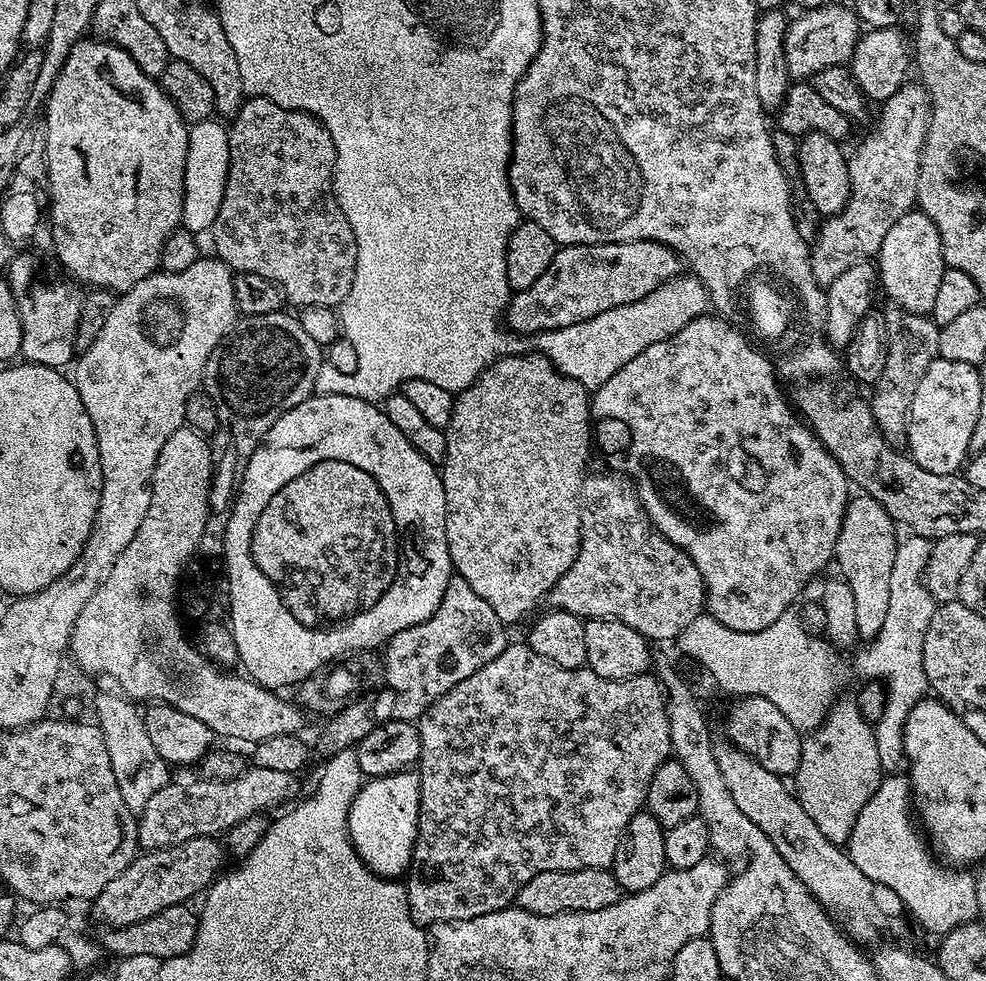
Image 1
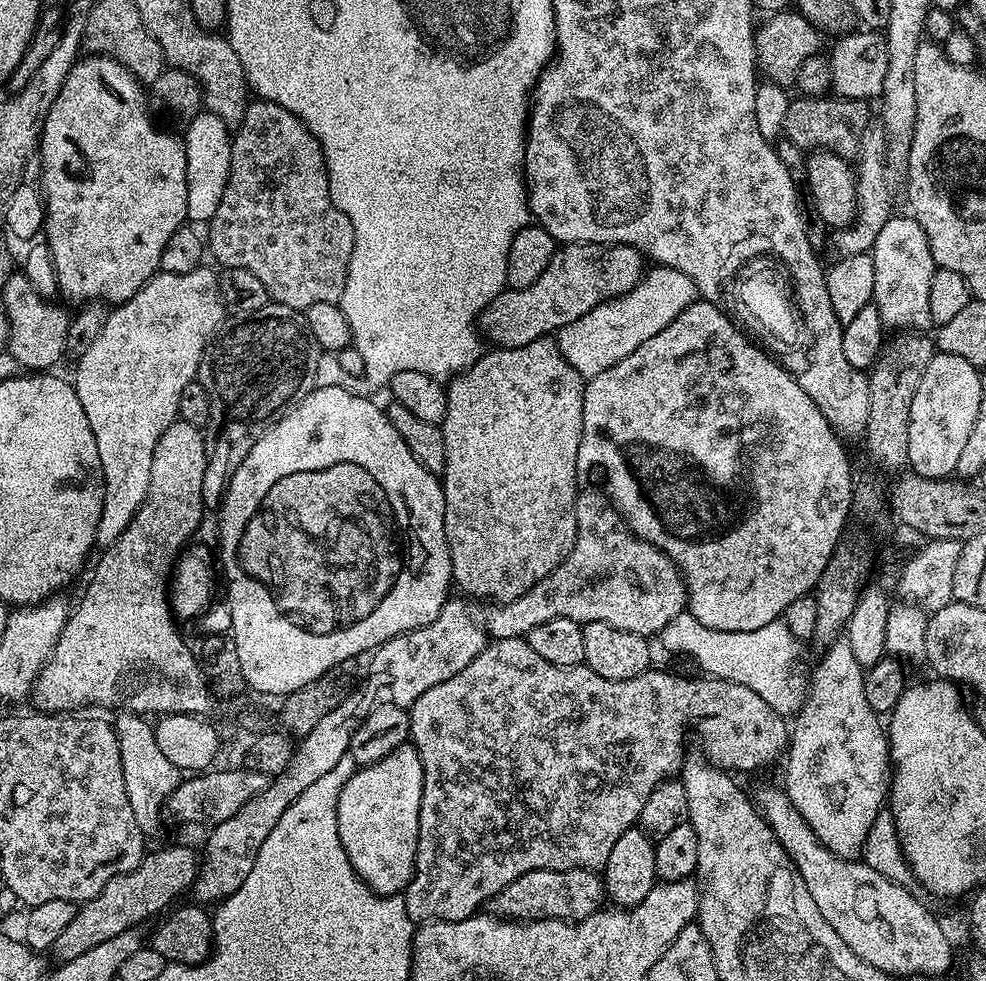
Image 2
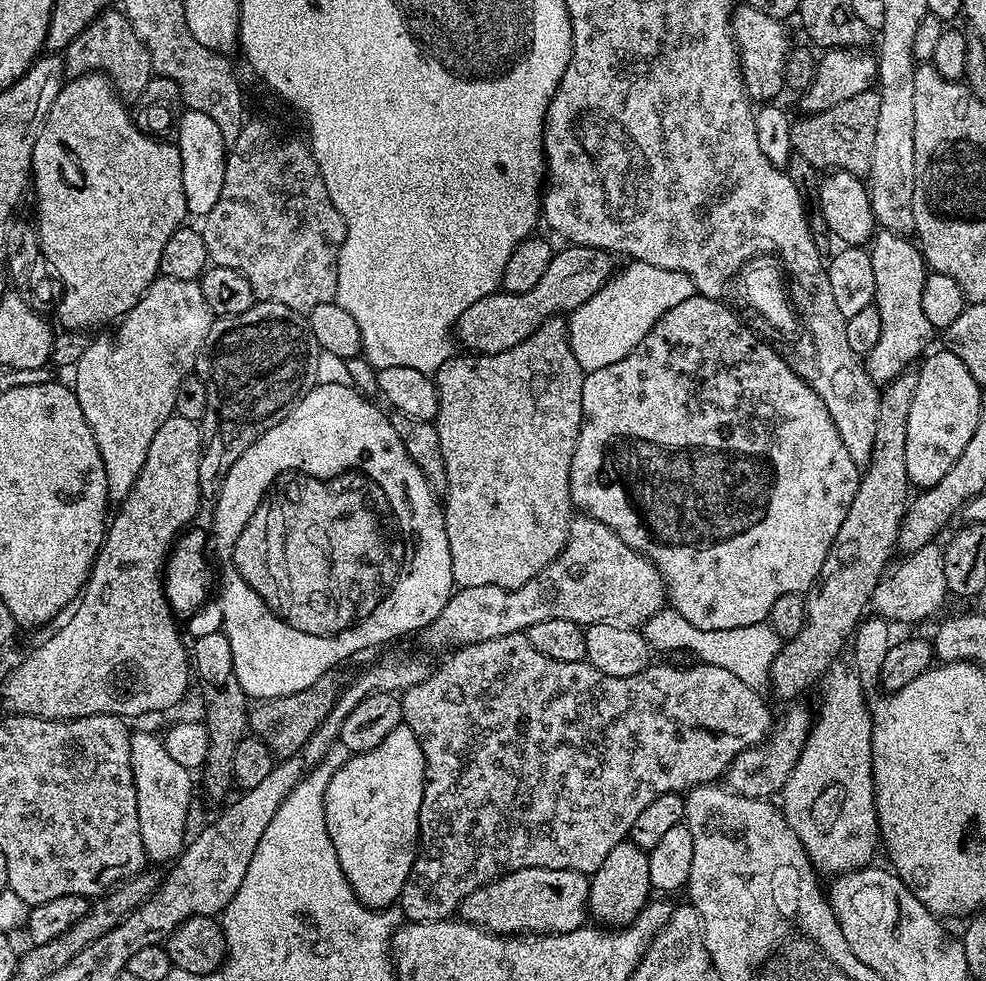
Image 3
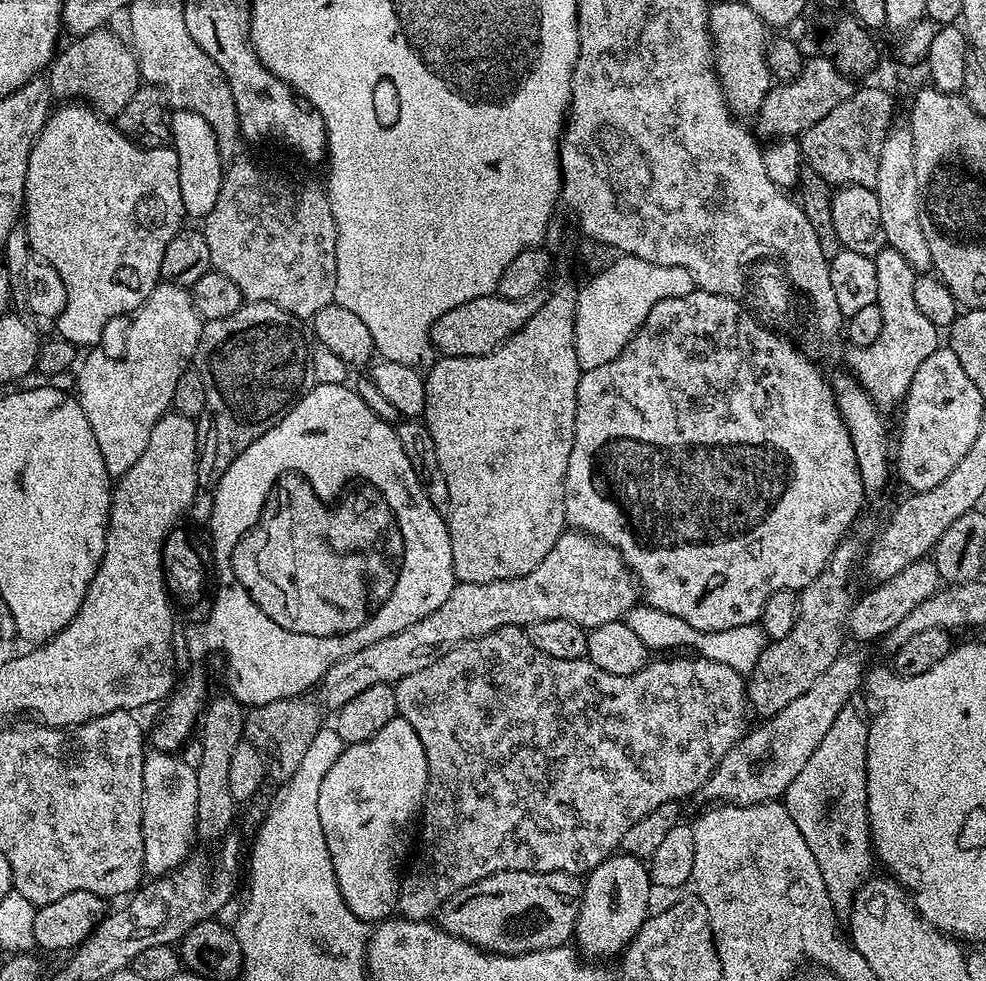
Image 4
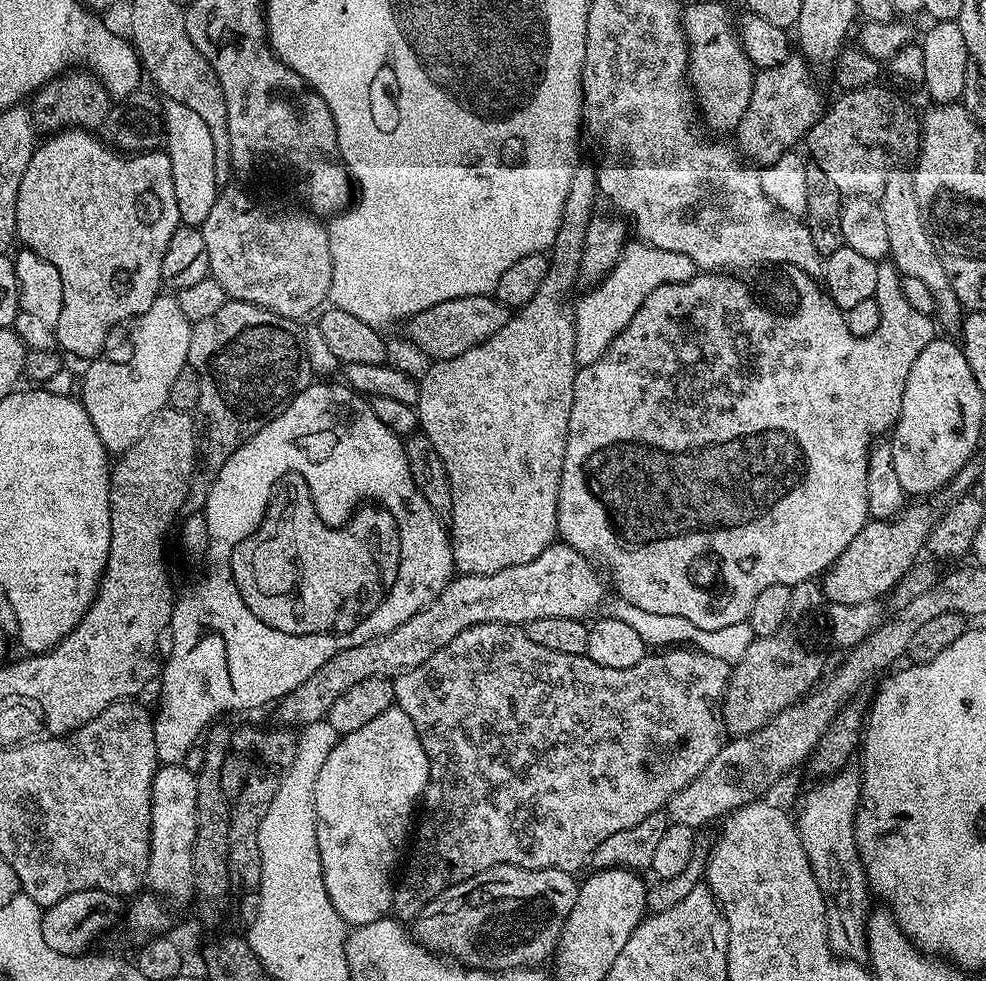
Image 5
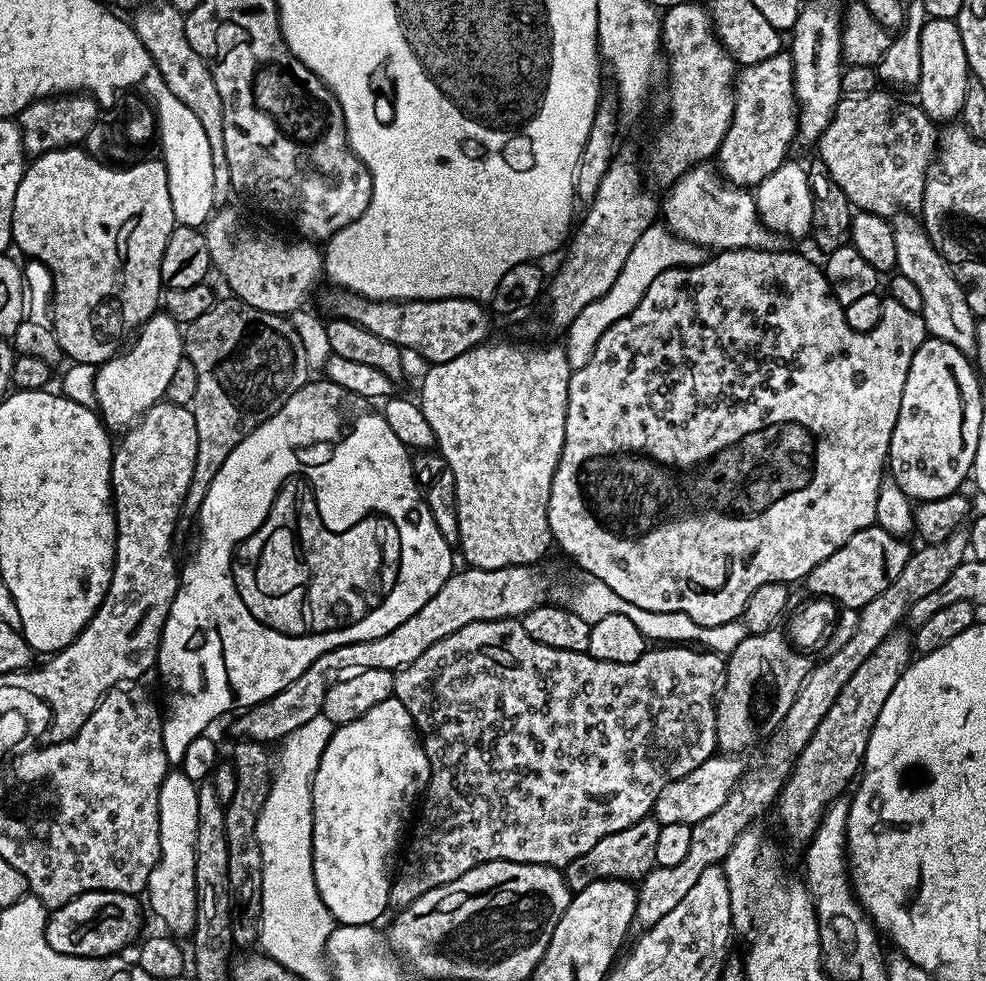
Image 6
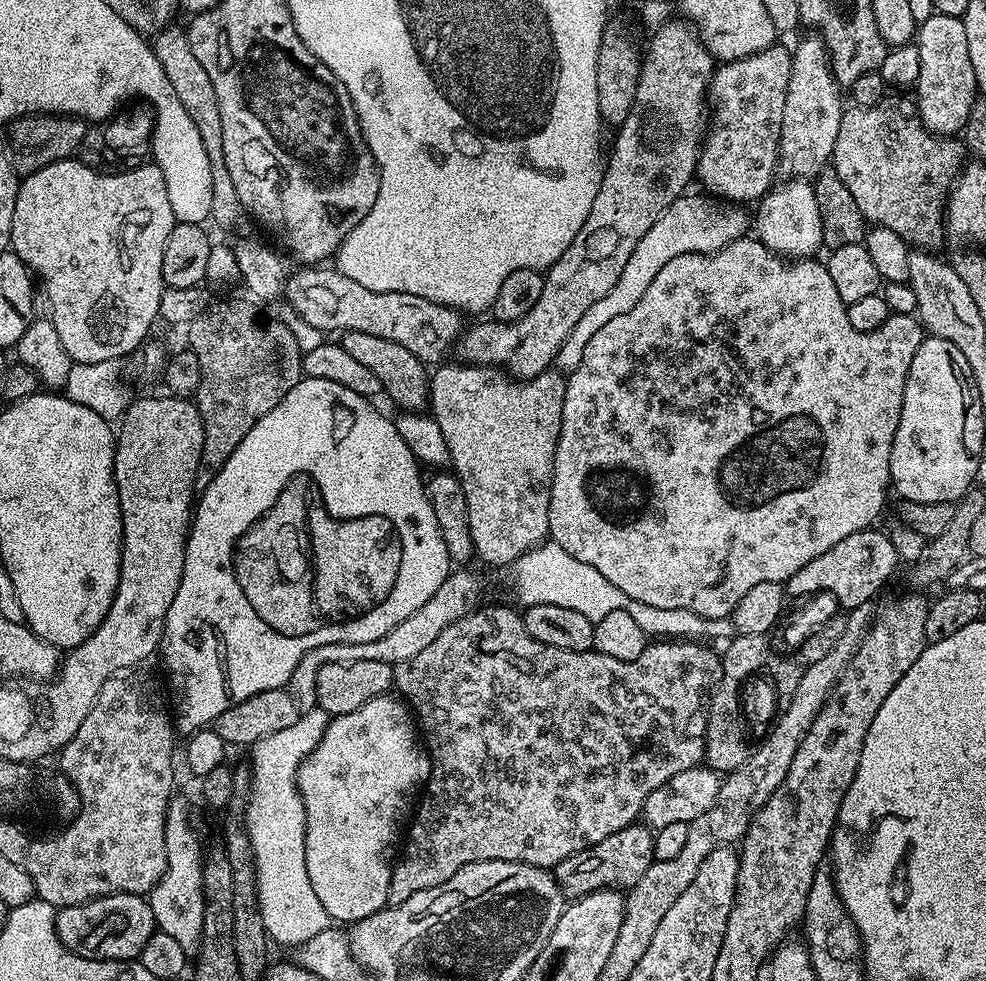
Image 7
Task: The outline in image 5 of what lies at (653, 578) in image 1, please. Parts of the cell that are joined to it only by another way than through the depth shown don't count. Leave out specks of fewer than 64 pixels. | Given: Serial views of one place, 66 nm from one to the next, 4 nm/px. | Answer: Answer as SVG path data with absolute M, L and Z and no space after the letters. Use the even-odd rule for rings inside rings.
M554 542L549 548L542 550L542 554L538 554L538 558L534 558L534 562L526 562L522 566L510 566L506 570L498 570L498 574L457 575L448 581L448 585L442 590L442 594L438 594L438 598L433 604L428 604L421 612L414 614L414 618L406 618L406 622L402 622L402 626L390 630L390 634L382 634L370 642L362 642L362 646L350 646L346 650L334 654L334 658L330 658L330 662L326 662L318 670L314 670L314 674L310 674L310 678L306 678L306 682L302 682L302 686L290 690L290 694L286 694L275 705L276 716L280 719L277 721L283 727L299 730L306 727L307 724L323 720L327 717L330 706L334 706L334 701L342 694L346 694L346 690L350 690L350 686L375 676L395 678L414 666L422 666L422 662L426 662L426 658L430 658L430 654L442 650L442 646L446 646L446 642L458 638L458 634L462 634L462 630L466 630L470 626L479 624L518 624L523 626L534 622L534 618L574 618L587 621L593 615L591 612L600 603L601 607L606 600L606 595L604 596L605 577L603 575L600 577L596 571L598 571L597 565L587 556L574 550L569 544Z

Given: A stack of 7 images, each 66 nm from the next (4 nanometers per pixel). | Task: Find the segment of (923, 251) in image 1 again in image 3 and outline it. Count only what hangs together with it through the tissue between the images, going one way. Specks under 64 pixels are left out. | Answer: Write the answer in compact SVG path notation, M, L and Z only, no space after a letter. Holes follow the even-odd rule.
M887 230L879 233L879 240L878 283L874 303L880 309L882 338L878 338L878 346L874 346L874 350L870 350L866 357L866 367L870 378L877 385L883 386L909 371L929 351L928 343L934 336L934 330L926 319L926 313L922 311L922 286L930 269L924 263L924 255L921 254L917 241Z

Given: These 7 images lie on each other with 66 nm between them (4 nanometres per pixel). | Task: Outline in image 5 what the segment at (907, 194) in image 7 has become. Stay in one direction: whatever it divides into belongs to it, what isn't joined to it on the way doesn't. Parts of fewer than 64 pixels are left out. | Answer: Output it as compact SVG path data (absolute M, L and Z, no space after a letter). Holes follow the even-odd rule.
M878 87L855 88L840 94L842 96L838 97L829 108L827 105L826 111L812 125L806 137L809 152L807 155L811 163L817 164L826 174L826 178L830 178L830 182L834 182L839 192L848 198L879 197L884 190L884 183L888 181L890 171L888 156L910 155L911 157L920 146L921 121L912 113L911 106L902 97L895 96L890 89Z

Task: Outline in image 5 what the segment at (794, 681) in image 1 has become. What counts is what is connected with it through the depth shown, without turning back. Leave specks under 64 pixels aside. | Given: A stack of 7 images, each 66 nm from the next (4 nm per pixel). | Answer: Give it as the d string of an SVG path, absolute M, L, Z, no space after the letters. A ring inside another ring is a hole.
M619 598L607 601L606 612L607 615L626 622L626 626L631 626L641 636L645 646L652 647L653 644L653 649L656 650L664 650L669 646L691 646L697 652L705 652L714 658L735 662L746 654L746 650L756 639L754 630L746 622L722 626L722 630L702 630L702 626L694 626L694 622L686 622L686 618L674 618L674 614L650 614L650 610L642 610Z

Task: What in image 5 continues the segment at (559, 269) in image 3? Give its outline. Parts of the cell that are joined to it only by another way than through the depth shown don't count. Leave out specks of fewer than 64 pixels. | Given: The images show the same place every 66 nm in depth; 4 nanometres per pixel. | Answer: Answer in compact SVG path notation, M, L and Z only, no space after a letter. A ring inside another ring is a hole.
M491 295L467 296L450 298L446 302L438 302L438 306L430 306L430 310L422 310L422 314L412 317L407 328L413 342L426 355L432 356L428 358L437 361L466 354L466 350L474 350L474 346L486 342L486 338L494 338L494 334L506 326L509 318L509 309Z

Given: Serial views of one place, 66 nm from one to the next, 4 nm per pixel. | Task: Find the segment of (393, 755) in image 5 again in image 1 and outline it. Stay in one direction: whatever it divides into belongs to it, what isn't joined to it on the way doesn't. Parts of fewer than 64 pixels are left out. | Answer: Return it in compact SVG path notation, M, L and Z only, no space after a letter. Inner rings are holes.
M405 770L389 776L373 776L360 785L358 794L348 807L348 839L360 855L360 863L379 876L400 878L412 866L412 855L416 845L416 831L420 817L420 778L415 771Z

